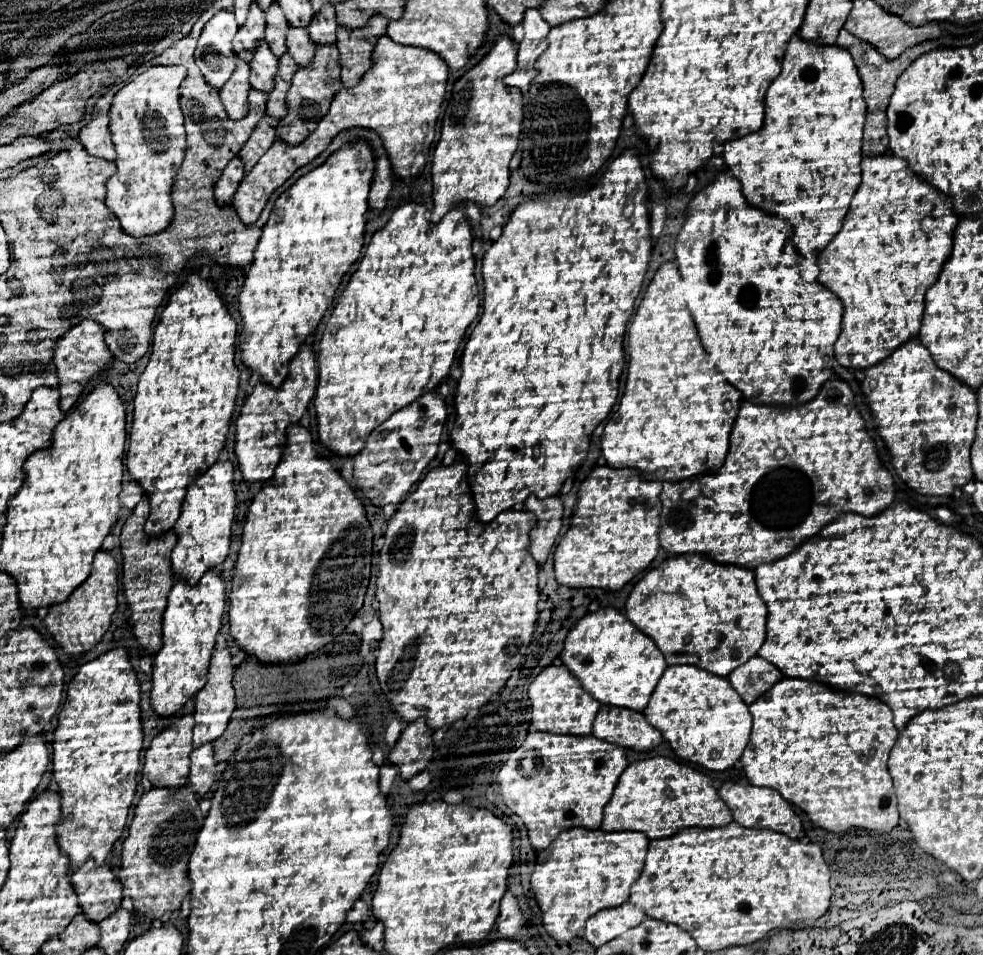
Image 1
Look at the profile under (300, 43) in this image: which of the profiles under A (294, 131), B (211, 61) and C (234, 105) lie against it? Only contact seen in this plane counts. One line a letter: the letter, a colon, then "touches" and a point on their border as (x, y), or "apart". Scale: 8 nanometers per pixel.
A: touches (313, 58)
B: apart
C: apart

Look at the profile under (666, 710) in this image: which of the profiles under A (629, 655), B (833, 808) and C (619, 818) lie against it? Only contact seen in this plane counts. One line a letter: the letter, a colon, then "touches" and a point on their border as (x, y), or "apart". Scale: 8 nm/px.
A: touches (654, 689)
B: touches (750, 732)
C: touches (686, 762)

